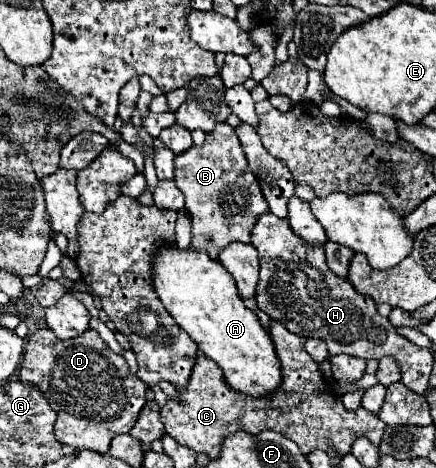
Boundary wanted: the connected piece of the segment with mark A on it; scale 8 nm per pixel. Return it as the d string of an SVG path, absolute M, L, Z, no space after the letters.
M161 248L155 256L153 266L153 280L155 280L155 292L159 300L165 304L167 312L173 316L173 320L195 340L199 350L213 362L219 364L219 368L225 374L225 380L237 388L239 392L247 396L267 396L271 390L279 388L279 382L283 382L283 372L279 366L279 358L275 354L275 346L271 336L261 326L255 312L245 308L243 298L235 290L235 282L231 274L221 266L221 262L211 260L203 250L179 250L179 248Z

